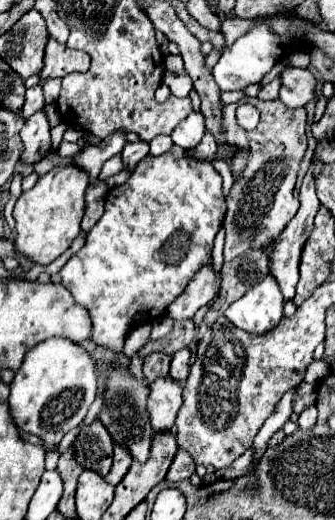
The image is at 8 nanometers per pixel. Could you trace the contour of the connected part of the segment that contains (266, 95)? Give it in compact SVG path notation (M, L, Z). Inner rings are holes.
M278 76L261 88L257 97L261 98L261 100L277 99L280 86L281 86L281 80L280 77Z

